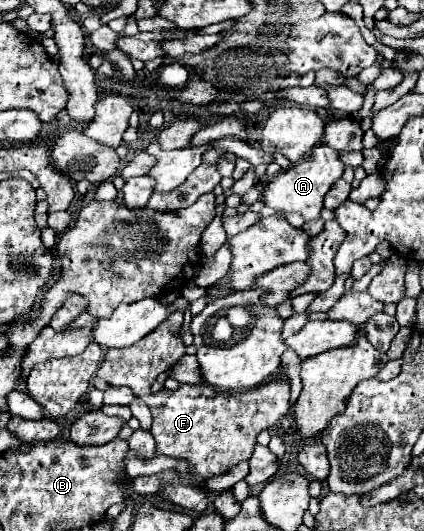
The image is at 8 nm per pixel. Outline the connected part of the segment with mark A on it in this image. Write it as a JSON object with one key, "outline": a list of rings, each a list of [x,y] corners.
{"outline":[[[316,145],[310,159],[304,159],[304,161],[292,165],[290,169],[286,169],[276,179],[272,179],[270,183],[264,185],[262,203],[276,211],[294,211],[294,213],[302,215],[306,221],[318,219],[320,209],[324,207],[324,203],[322,203],[324,195],[334,185],[334,181],[342,177],[342,173],[344,173],[344,163],[338,159],[338,153],[328,145]]]}

